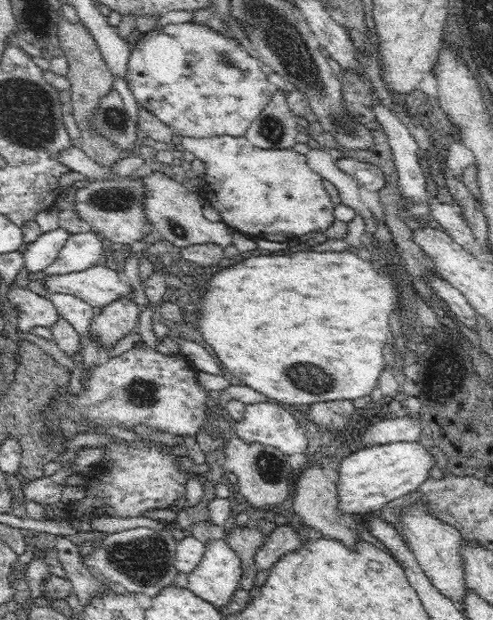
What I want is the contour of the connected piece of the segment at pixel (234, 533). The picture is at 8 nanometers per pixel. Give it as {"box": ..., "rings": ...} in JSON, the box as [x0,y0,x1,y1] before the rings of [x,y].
{"box":[223,526,263,579],"rings":[[[235,526],[227,535],[223,541],[227,542],[227,545],[233,550],[236,551],[236,554],[243,559],[243,579],[247,577],[247,575],[251,575],[251,577],[255,577],[257,573],[257,568],[255,568],[255,551],[261,547],[261,543],[263,541],[259,541],[261,539],[261,533],[259,531],[255,531],[255,529],[251,529],[249,527],[241,527]]]}

